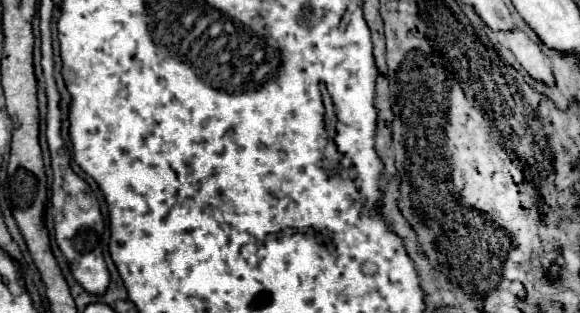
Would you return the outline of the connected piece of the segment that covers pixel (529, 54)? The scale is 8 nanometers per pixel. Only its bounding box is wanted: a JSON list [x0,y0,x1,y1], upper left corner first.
[504,28,554,84]

